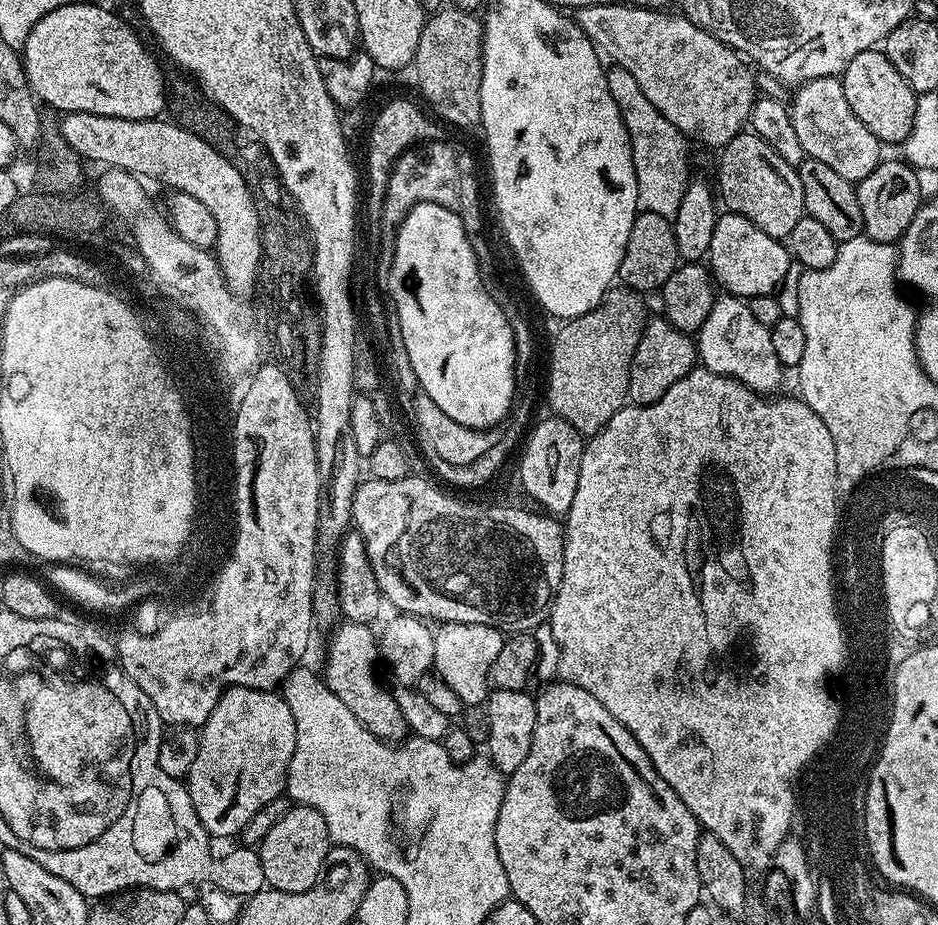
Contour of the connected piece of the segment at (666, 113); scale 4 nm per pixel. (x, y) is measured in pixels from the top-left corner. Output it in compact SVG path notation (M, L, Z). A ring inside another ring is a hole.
M601 2L598 6L575 9L574 19L579 28L603 49L606 56L608 51L609 61L624 67L634 76L642 93L657 107L662 117L668 119L685 137L693 136L715 150L720 150L736 135L745 131L748 116L758 99L757 77L752 77L753 69L735 48L722 43L717 36L711 36L705 28L699 28L687 16L671 16L670 13L668 10L639 8L630 2Z

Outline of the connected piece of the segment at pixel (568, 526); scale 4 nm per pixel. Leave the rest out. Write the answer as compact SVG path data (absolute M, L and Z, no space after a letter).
M697 366L678 378L658 402L629 403L620 408L604 429L584 445L578 490L574 490L574 502L563 521L562 578L546 616L547 627L552 627L552 640L560 651L559 679L586 690L586 694L594 694L594 698L630 730L658 775L682 802L686 802L701 829L722 838L726 850L748 870L767 869L773 863L778 846L788 836L786 830L792 825L789 791L794 786L790 778L832 732L836 712L824 691L824 678L826 670L837 665L841 655L839 628L832 616L828 586L834 438L830 438L826 422L822 422L803 400L772 399L776 398L756 392L734 378Z

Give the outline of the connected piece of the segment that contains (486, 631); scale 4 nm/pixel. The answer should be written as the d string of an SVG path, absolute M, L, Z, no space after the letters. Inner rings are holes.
M441 623L435 629L436 645L434 646L434 668L446 686L462 698L466 706L483 705L490 691L490 673L498 650L502 650L506 636L496 628L485 624L446 624Z

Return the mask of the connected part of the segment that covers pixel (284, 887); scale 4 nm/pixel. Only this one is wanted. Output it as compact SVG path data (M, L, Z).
M289 807L282 822L277 822L258 846L267 887L277 892L310 890L325 871L329 847L326 818L313 808Z

